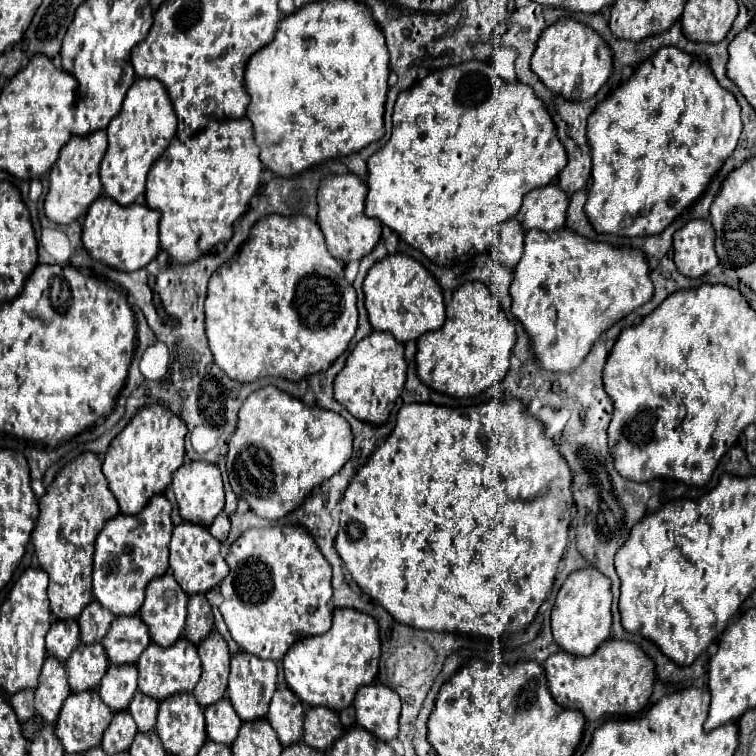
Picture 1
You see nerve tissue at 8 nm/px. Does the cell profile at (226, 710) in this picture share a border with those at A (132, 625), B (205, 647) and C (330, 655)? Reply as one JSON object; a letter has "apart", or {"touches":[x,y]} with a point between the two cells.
{"A":"apart","B":{"touches":[215,701]},"C":"apart"}

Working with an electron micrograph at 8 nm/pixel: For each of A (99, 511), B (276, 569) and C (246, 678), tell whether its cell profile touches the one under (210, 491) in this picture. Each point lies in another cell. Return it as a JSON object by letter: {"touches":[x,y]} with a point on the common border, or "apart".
{"A":"apart","B":"apart","C":"apart"}

